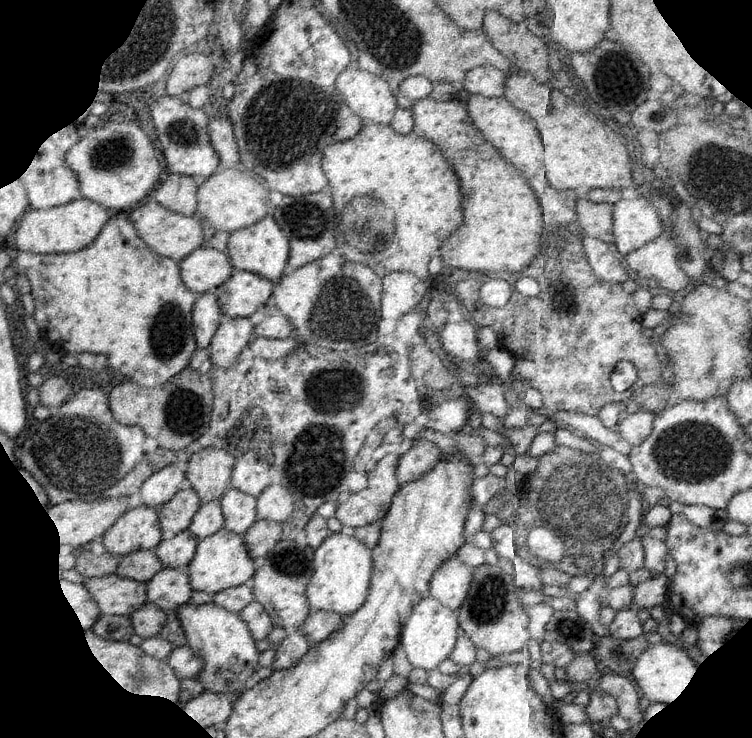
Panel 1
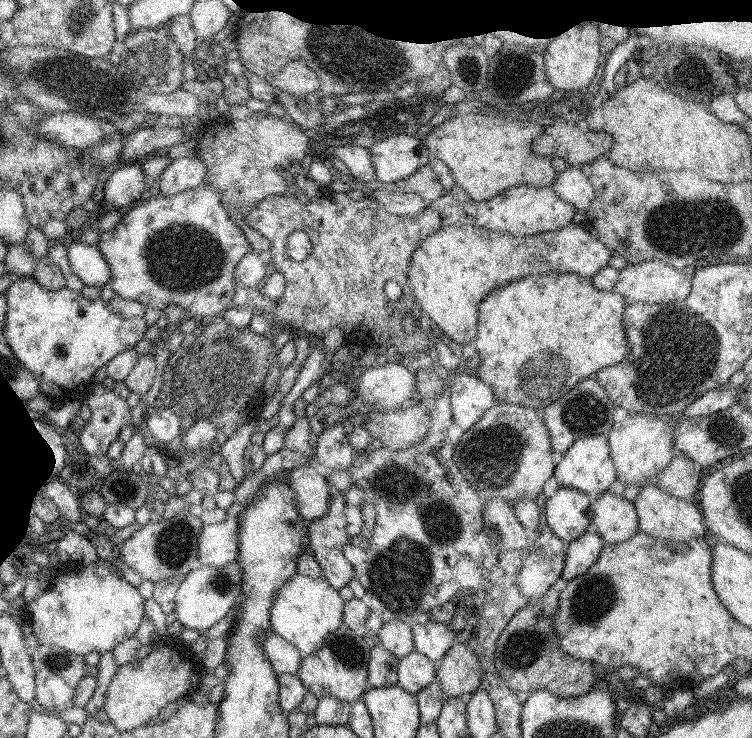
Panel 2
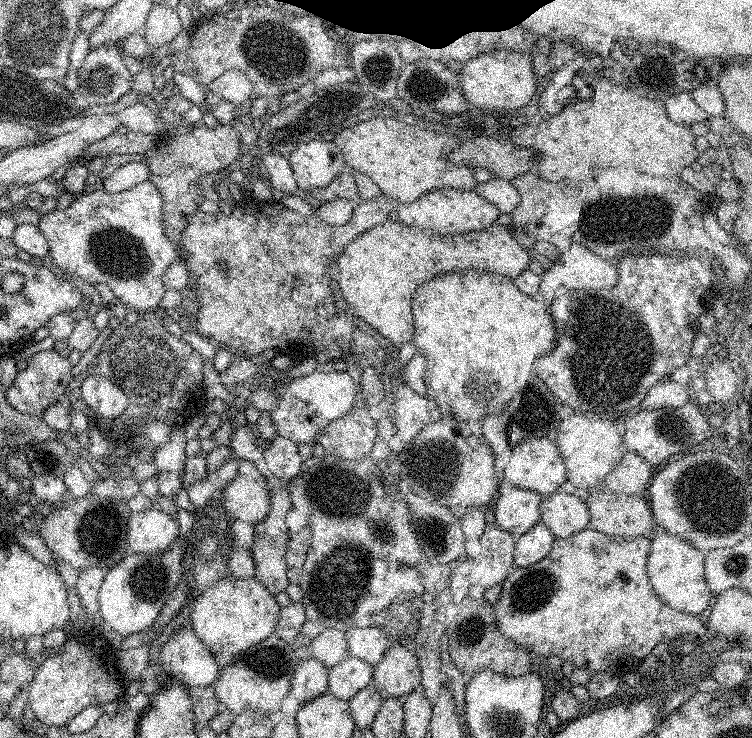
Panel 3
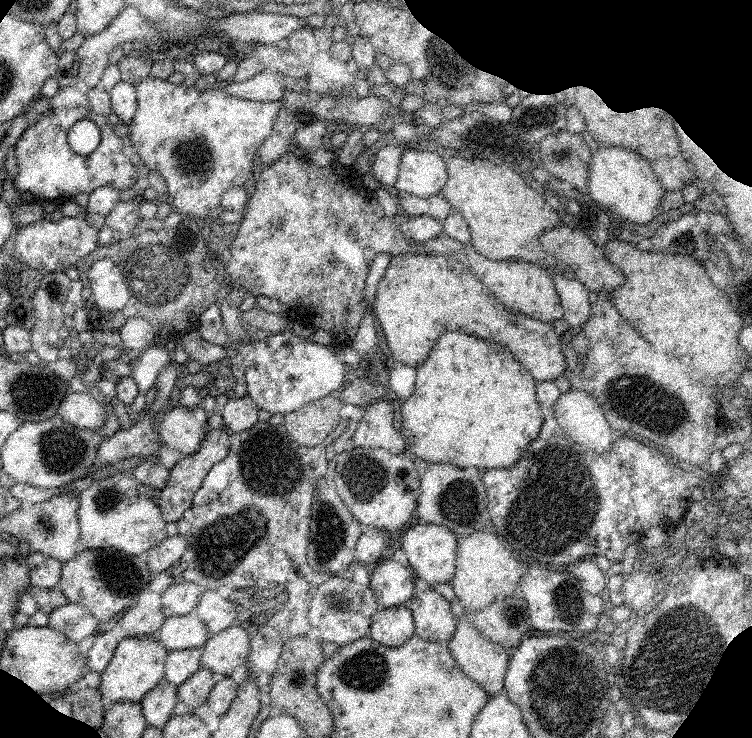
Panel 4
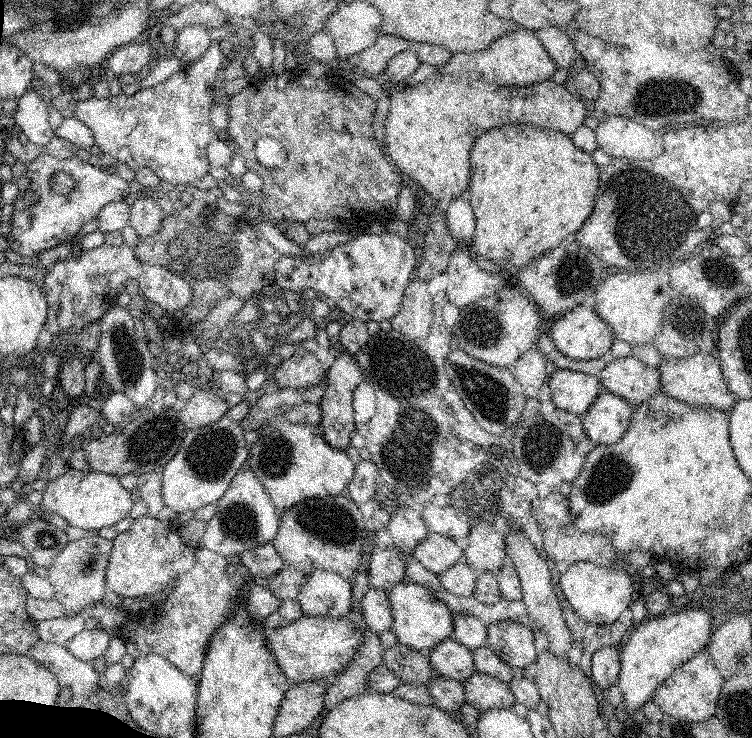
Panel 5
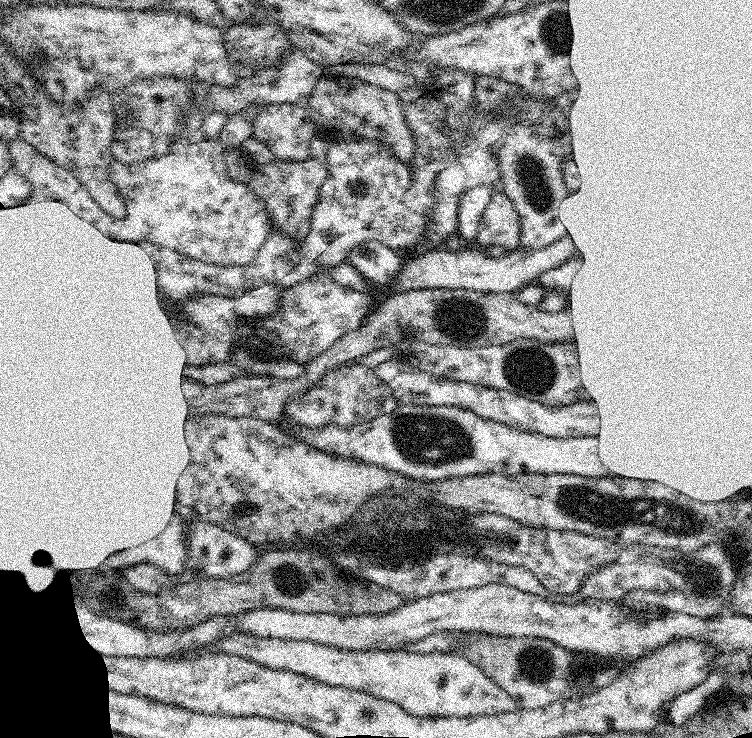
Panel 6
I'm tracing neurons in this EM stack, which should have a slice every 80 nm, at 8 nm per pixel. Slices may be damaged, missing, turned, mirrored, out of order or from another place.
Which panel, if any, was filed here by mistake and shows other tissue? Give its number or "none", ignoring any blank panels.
6

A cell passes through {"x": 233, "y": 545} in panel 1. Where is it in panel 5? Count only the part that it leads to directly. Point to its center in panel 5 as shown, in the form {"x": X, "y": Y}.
{"x": 423, "y": 617}

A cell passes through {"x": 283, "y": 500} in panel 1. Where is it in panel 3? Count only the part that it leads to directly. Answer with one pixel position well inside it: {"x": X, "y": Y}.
{"x": 331, "y": 648}

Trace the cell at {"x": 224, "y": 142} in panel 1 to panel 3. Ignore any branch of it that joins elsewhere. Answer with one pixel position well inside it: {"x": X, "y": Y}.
{"x": 665, "y": 395}

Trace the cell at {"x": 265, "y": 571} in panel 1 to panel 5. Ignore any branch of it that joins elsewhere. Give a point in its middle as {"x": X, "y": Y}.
{"x": 323, "y": 534}

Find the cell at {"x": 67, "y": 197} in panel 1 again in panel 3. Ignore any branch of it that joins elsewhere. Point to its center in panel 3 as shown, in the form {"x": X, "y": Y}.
{"x": 748, "y": 566}

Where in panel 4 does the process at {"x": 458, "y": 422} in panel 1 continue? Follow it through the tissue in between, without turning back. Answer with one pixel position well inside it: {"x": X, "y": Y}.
{"x": 238, "y": 415}

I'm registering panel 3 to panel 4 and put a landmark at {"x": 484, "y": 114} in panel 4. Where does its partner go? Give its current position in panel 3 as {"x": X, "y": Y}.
{"x": 328, "y": 77}

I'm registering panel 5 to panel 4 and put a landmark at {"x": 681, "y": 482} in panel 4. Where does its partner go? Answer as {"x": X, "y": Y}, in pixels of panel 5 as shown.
{"x": 739, "y": 137}

